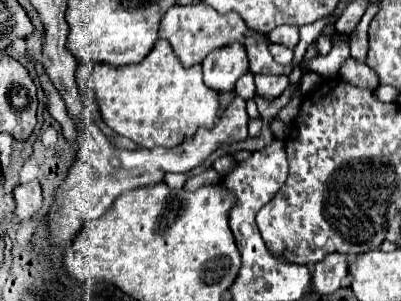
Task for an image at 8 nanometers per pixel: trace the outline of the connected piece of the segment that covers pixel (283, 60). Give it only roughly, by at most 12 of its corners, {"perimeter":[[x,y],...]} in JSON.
{"perimeter":[[271,44],[271,54],[279,64],[293,60],[293,50]]}

